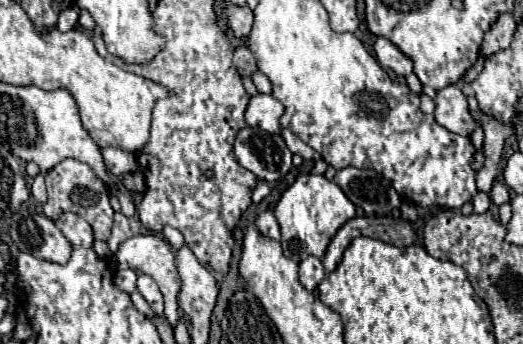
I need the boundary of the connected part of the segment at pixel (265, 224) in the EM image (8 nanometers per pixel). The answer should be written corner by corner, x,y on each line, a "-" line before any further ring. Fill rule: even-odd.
263,211
263,213
257,217
255,227
259,229
259,233
261,233
263,237
269,237
269,239
275,239
275,241
281,239
279,225
277,225
277,221
275,221
273,211

